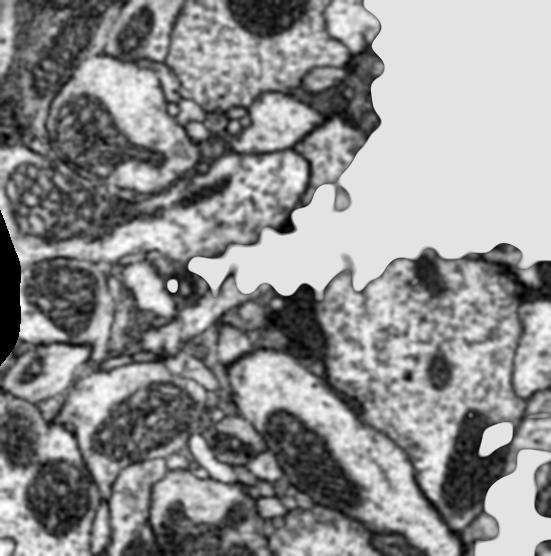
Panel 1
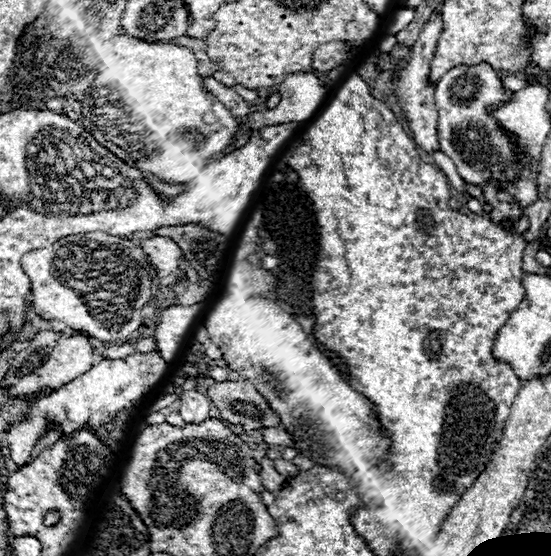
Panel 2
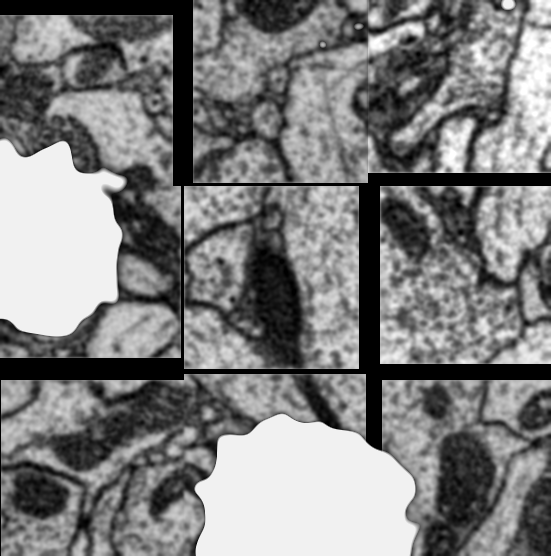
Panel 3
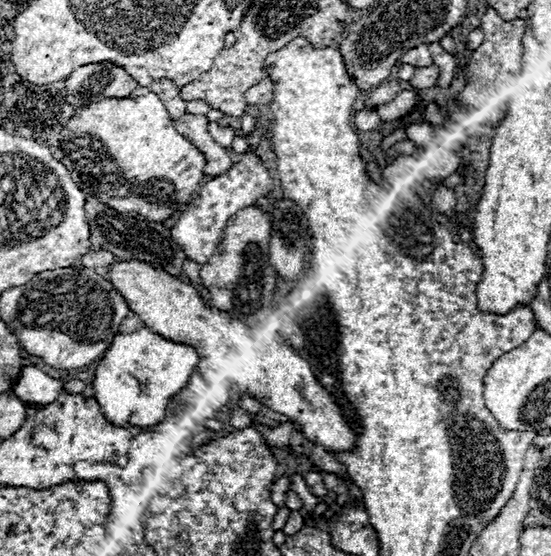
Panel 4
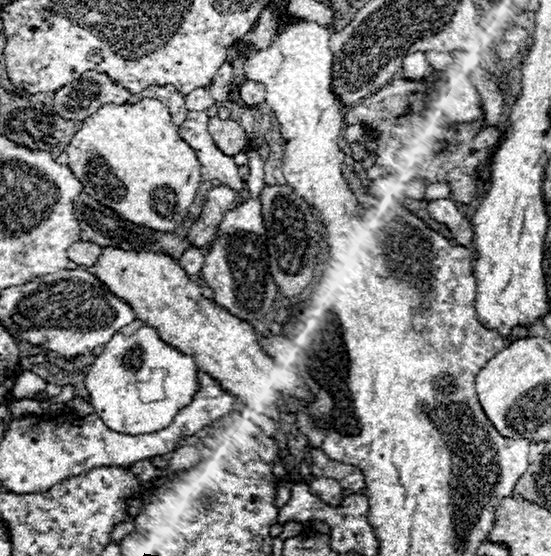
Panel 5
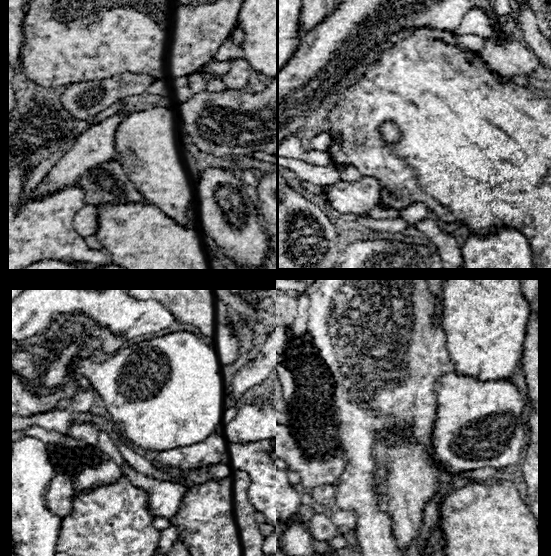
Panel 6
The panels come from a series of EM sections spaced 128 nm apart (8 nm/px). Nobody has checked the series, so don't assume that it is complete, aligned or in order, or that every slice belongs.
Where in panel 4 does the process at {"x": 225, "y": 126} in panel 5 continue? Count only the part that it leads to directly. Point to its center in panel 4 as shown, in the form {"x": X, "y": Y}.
{"x": 225, "y": 137}

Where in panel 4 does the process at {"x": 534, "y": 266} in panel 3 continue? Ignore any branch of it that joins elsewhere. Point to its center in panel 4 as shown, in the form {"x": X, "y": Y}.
{"x": 550, "y": 317}

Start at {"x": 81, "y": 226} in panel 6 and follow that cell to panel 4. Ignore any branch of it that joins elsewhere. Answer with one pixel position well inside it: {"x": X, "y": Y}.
{"x": 95, "y": 259}

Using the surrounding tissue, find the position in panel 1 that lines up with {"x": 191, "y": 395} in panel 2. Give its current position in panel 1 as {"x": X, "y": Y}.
{"x": 198, "y": 436}

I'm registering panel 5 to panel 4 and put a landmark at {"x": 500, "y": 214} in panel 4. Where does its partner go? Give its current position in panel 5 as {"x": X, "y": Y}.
{"x": 500, "y": 213}

